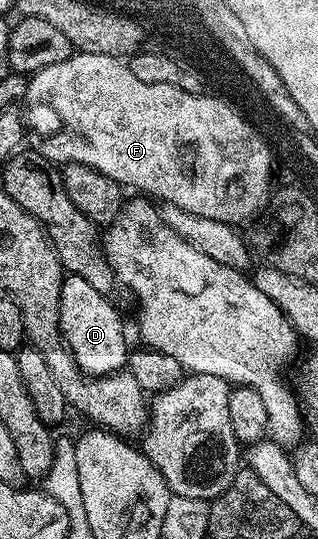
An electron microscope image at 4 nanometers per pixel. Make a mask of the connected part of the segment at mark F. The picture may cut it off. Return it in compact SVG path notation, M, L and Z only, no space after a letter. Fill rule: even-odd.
M73 52L72 56L66 58L62 63L54 63L50 67L42 67L36 73L27 78L28 90L24 93L26 102L26 125L40 136L40 142L34 145L35 152L40 153L50 163L71 163L73 165L85 165L94 171L106 175L112 181L117 181L122 187L128 185L140 195L147 195L149 198L157 199L163 204L173 204L188 211L190 215L201 216L202 219L218 220L222 219L222 201L226 205L242 207L244 203L252 203L254 199L254 183L252 179L266 179L268 173L268 153L265 153L264 145L258 140L257 135L252 133L248 125L244 125L239 117L233 113L233 109L228 109L228 105L222 104L223 98L220 95L214 97L204 97L203 92L191 93L182 91L182 87L174 87L170 83L142 83L142 79L134 76L134 71L119 57L110 55L94 55L93 53ZM40 105L45 105L52 113L40 113Z

